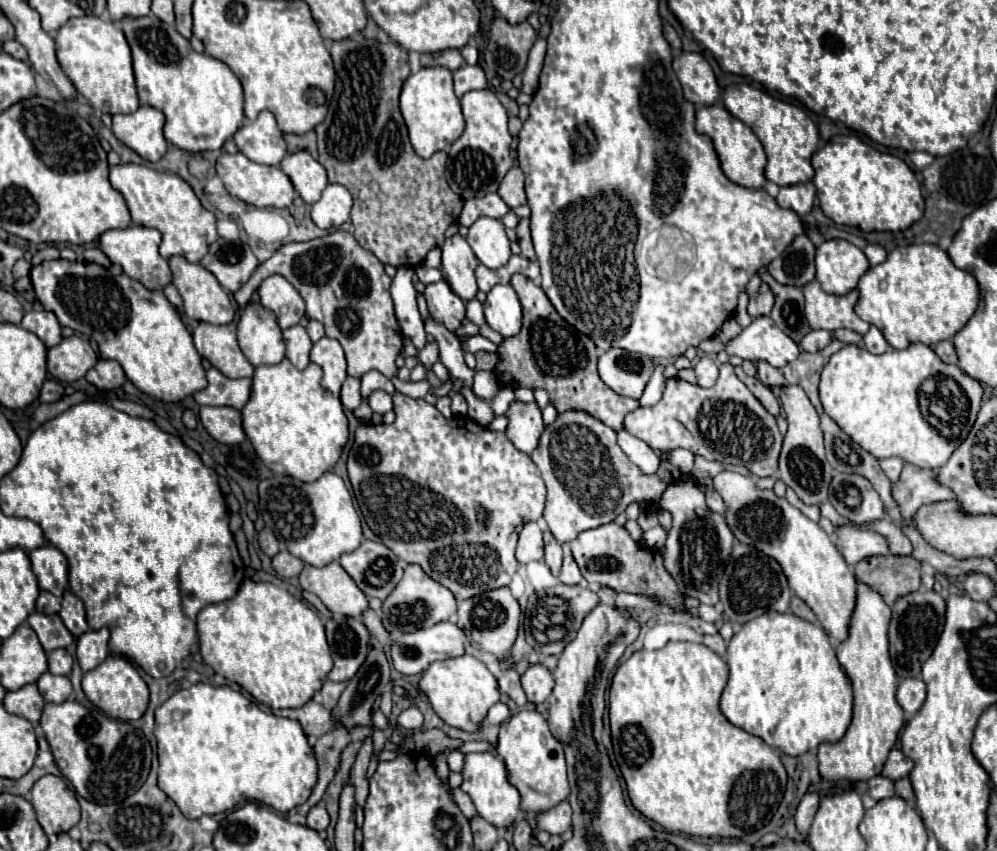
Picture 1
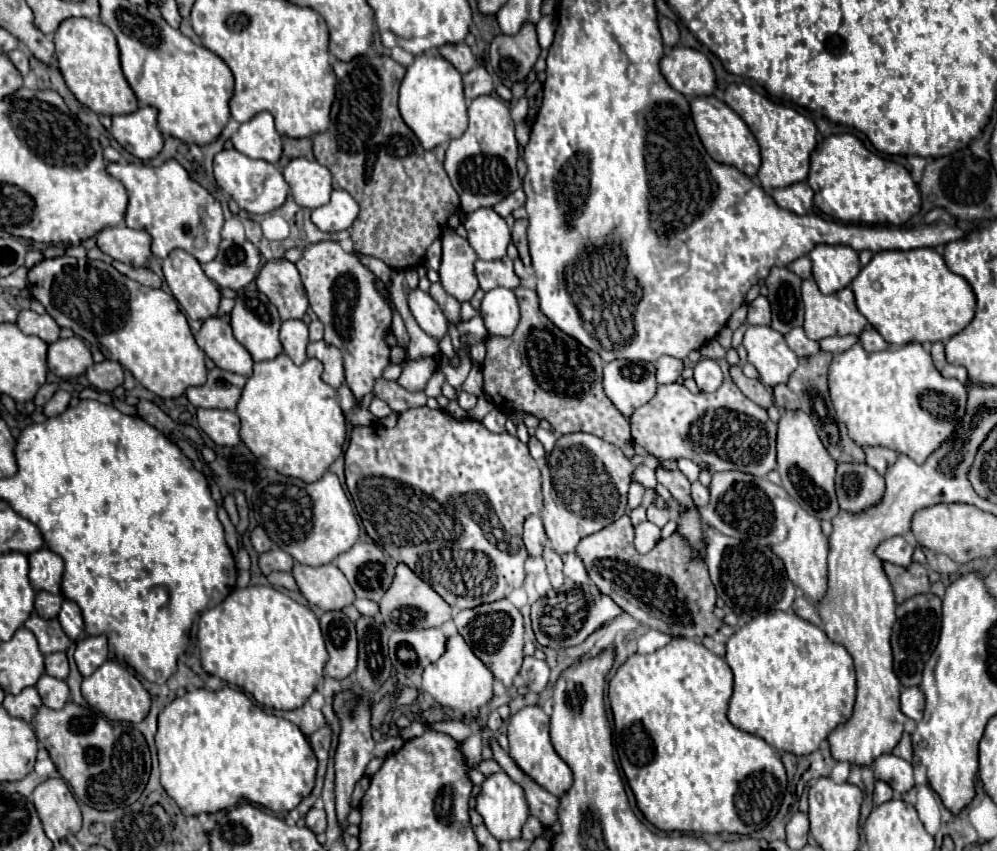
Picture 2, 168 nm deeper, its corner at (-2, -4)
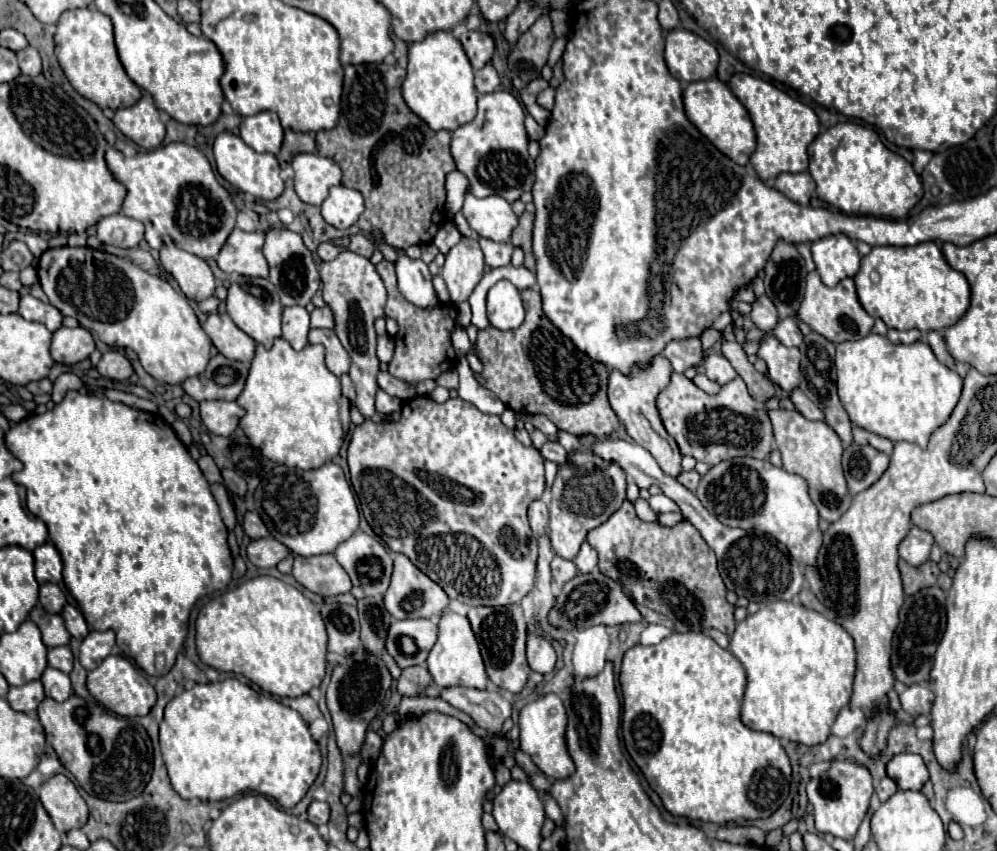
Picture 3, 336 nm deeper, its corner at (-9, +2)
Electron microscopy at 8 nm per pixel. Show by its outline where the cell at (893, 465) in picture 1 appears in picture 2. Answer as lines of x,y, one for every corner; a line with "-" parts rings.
867,446
867,448
863,448
863,450
865,450
865,454
867,454
867,464
873,466
881,476
885,476
885,470
887,470
893,462
897,462
897,452
889,450
889,448
871,448
871,446

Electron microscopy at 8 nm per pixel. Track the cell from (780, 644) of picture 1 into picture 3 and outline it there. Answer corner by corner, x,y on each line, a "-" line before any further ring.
778,600
766,604
756,614
748,614
740,624
736,624
728,650
746,668
748,688
742,702
742,722
748,728
768,732
776,738
786,738
806,746
826,742
840,708
850,702
856,672
854,640
840,624
802,604

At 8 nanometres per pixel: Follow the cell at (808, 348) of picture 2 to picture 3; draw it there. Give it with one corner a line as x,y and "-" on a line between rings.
792,318
780,320
770,334
776,336
784,346
800,346
802,344
802,332
798,330
798,326

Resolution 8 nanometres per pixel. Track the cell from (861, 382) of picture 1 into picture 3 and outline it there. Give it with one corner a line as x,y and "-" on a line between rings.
872,332
862,340
842,342
836,346
836,370
838,370
836,386
840,402
856,426
874,432
878,436
884,436
892,442
906,440
922,448
928,446
930,434
948,420
962,392
962,378
954,370
940,364
932,348
924,340
918,340
908,346
892,344
886,336

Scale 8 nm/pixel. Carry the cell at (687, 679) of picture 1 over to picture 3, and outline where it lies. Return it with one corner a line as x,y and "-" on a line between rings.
672,632
656,646
632,646
622,658
620,688
624,696
624,746
670,814
726,824
740,818
768,818
774,814
774,804
778,810
786,800
790,760
776,736
750,730
742,724
740,704
746,690
744,666
710,636
702,632

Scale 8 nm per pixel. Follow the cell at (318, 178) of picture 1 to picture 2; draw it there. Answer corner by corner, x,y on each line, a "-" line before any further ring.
293,158
283,170
295,202
303,208
319,208
329,202
331,172
315,160

